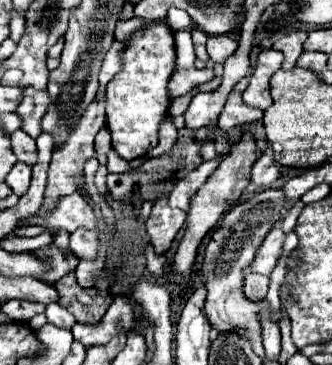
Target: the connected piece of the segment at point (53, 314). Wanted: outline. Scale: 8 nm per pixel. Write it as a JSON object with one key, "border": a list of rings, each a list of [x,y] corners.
{"border":[[[49,304],[49,306],[47,306],[47,310],[45,310],[45,314],[47,314],[49,322],[51,322],[51,324],[55,324],[55,326],[71,328],[71,326],[75,324],[73,314],[71,314],[71,312],[67,312],[67,310],[65,310],[63,306],[59,306],[59,304]]]}

